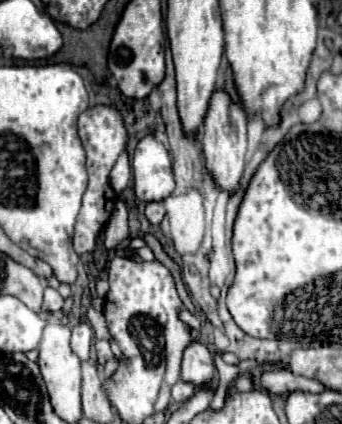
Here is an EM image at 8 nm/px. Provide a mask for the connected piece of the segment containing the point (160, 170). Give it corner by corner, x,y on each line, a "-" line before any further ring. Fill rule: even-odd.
147,134
139,140
131,168
134,192
139,200
165,200
175,190
171,156
155,134

